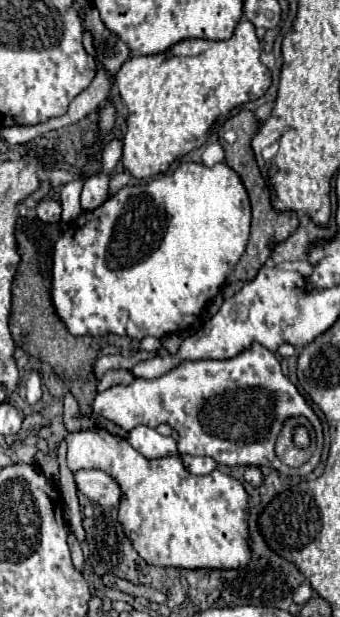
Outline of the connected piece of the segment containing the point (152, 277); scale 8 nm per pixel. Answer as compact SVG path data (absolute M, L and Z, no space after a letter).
M181 163L171 175L165 175L167 179L153 179L143 185L123 187L115 195L111 195L101 207L93 211L85 211L55 243L53 251L53 281L51 281L51 301L59 315L59 319L67 325L71 335L93 335L93 337L105 337L109 333L113 335L125 335L133 339L143 337L157 337L163 339L171 333L179 333L187 329L205 309L205 305L219 293L221 285L225 283L227 275L233 271L235 263L245 251L247 239L249 239L249 223L251 223L251 207L245 187L241 185L239 175L229 169L225 163L217 163L213 167L203 167L199 163Z

